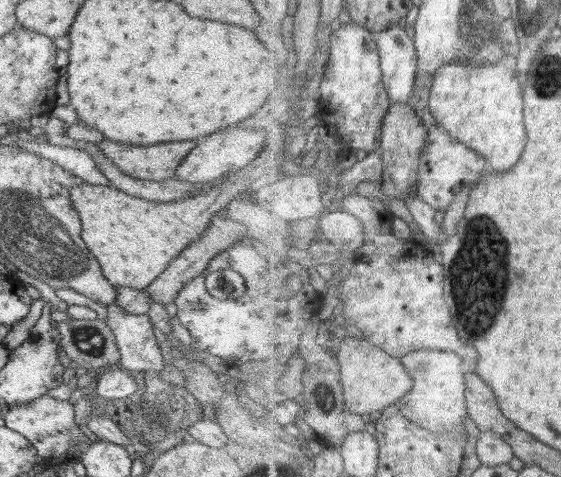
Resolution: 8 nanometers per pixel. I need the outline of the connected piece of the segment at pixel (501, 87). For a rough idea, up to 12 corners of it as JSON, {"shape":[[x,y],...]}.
{"shape":[[517,55],[441,67],[438,123],[507,171],[529,145]]}

